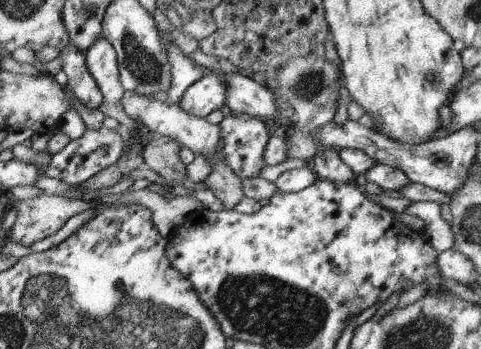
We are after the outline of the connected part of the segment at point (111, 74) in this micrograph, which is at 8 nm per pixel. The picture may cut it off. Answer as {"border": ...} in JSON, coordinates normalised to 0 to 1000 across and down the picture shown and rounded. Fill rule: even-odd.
{"border":[[[216,106],[200,115],[177,155],[177,181],[191,229],[200,235],[200,246],[208,255],[212,292],[206,315],[214,332],[237,338],[243,350],[262,364],[262,381],[270,384],[285,372],[285,355],[272,338],[266,338],[249,287],[258,252],[249,246],[249,218],[245,218],[245,183],[241,183],[241,155],[237,140]]]}

